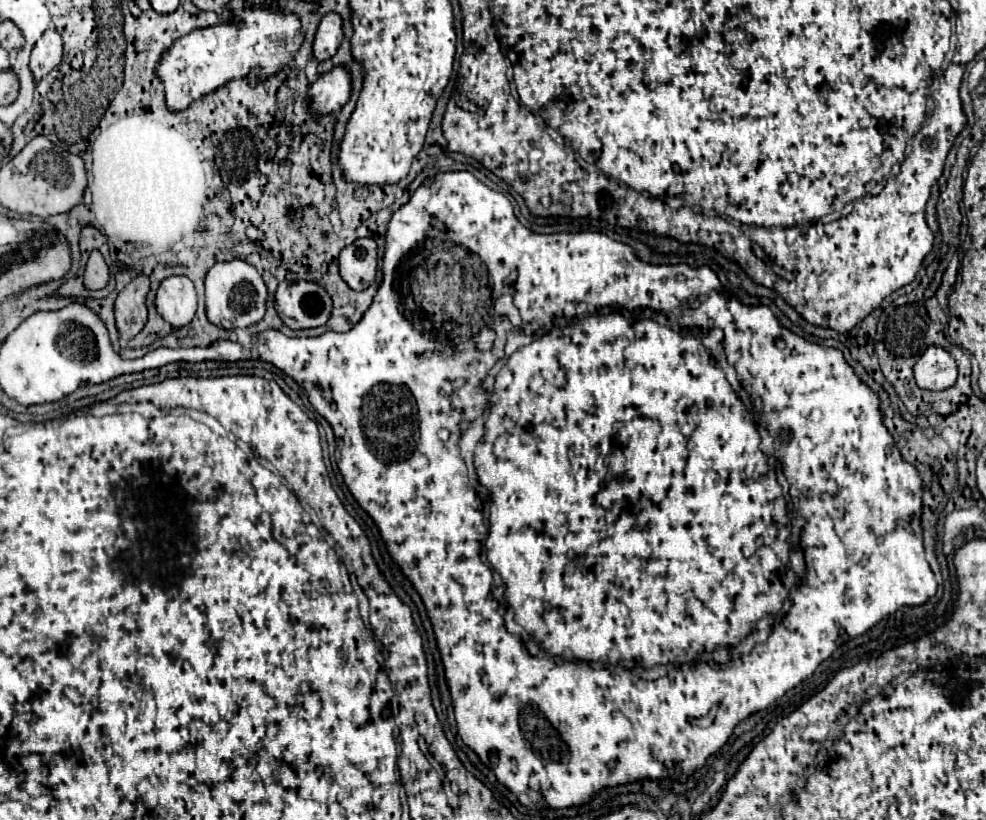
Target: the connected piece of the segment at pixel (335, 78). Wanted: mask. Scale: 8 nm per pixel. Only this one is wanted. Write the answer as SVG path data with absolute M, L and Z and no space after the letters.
M334 67L332 71L320 75L316 83L310 85L308 93L312 95L312 107L324 113L340 111L352 93L352 77L344 67Z

